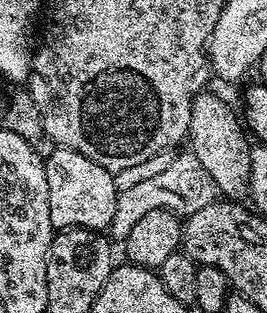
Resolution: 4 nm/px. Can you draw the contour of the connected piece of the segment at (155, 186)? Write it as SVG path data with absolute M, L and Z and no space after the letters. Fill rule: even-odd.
M190 153L175 155L171 164L162 173L156 173L146 181L133 185L130 189L118 192L117 205L113 213L113 221L109 228L112 240L122 241L129 237L129 229L145 217L145 213L153 213L153 209L165 208L174 215L186 217L197 213L197 209L205 209L205 205L216 202L217 188L215 182L209 177L205 165L197 161L197 157Z

